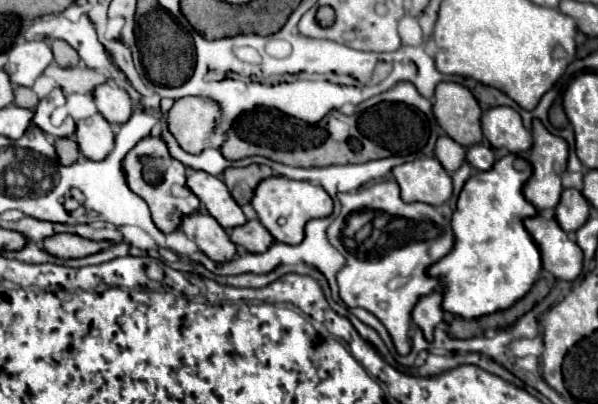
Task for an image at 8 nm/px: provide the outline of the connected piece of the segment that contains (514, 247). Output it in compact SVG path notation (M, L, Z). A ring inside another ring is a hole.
M506 154L492 166L492 170L478 172L468 178L458 196L458 208L452 214L452 230L456 236L454 248L450 254L444 256L444 260L438 260L428 268L430 276L442 276L448 282L448 290L444 292L444 302L442 302L444 310L462 316L466 320L510 308L514 302L518 302L528 294L542 268L540 248L524 228L524 218L536 214L536 208L532 208L532 204L528 204L528 200L524 200L522 194L522 188L530 178L532 168L526 166L524 170L516 170L514 168L516 158L518 158L516 154Z

